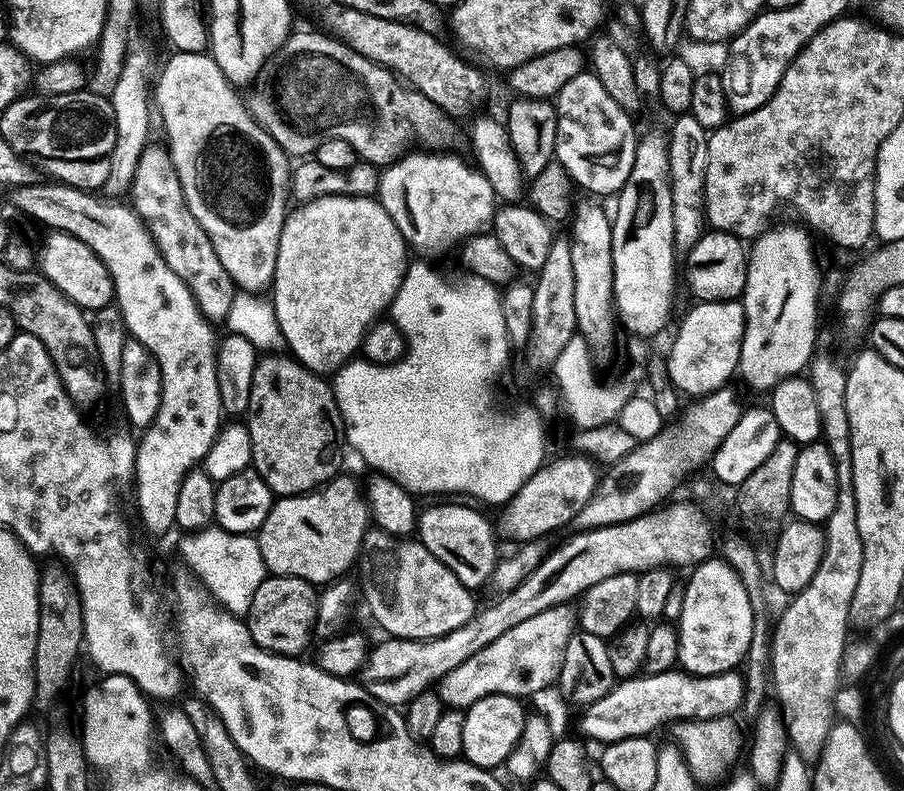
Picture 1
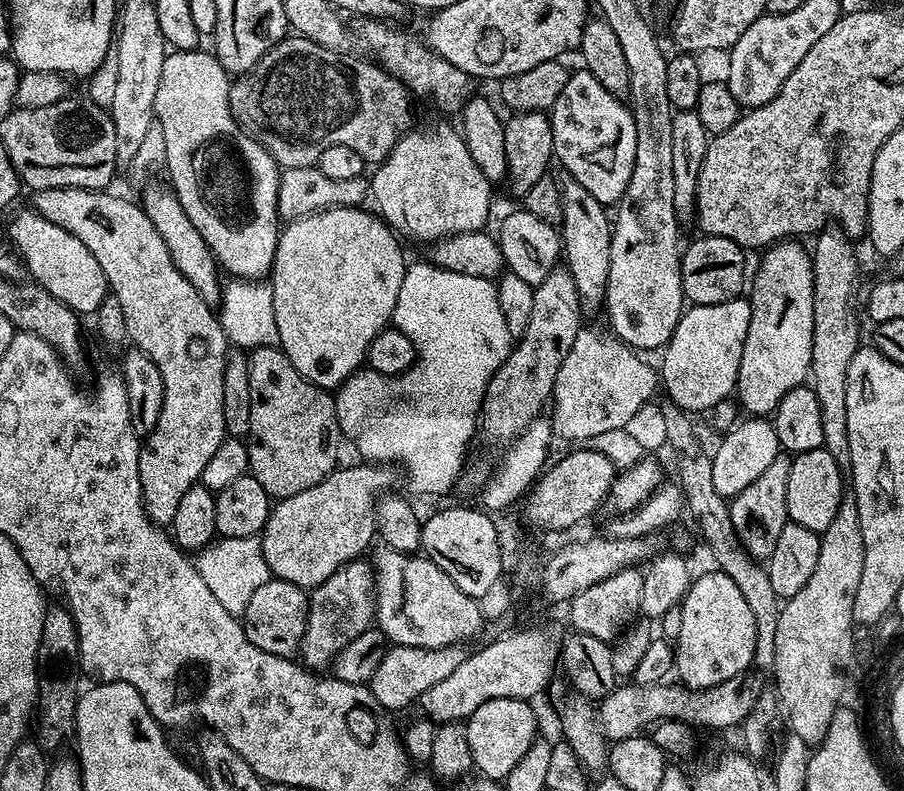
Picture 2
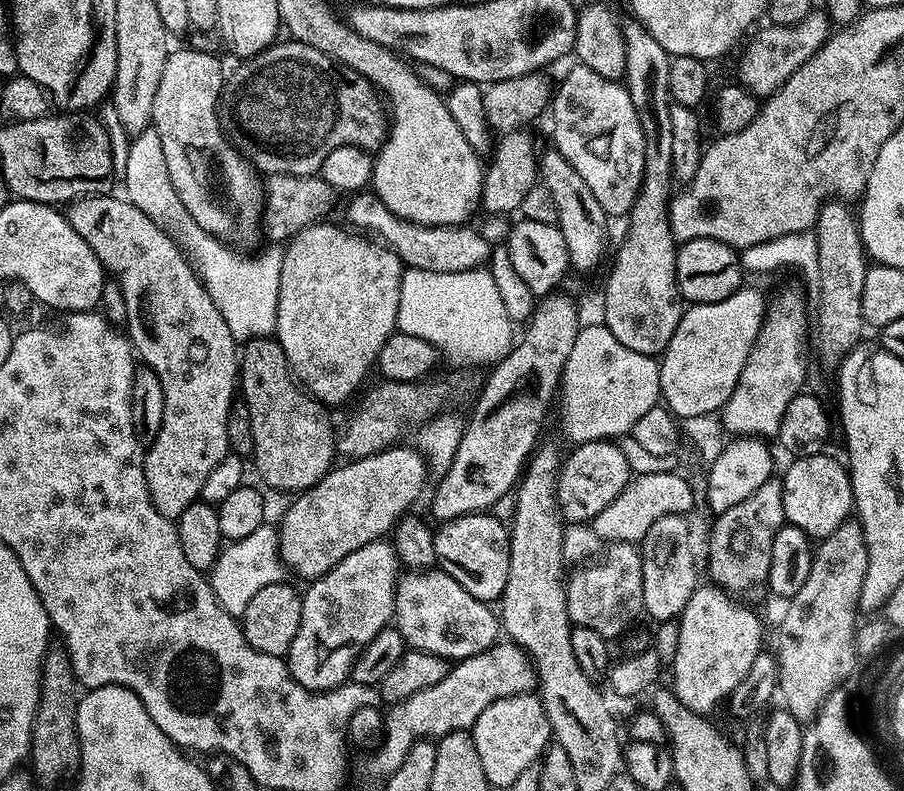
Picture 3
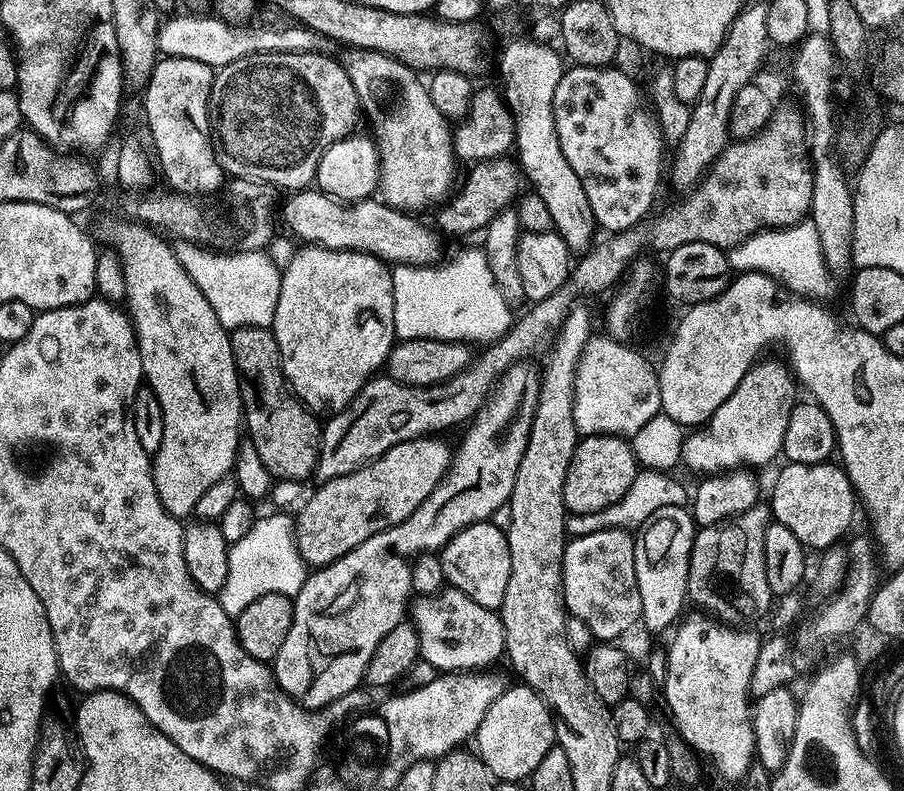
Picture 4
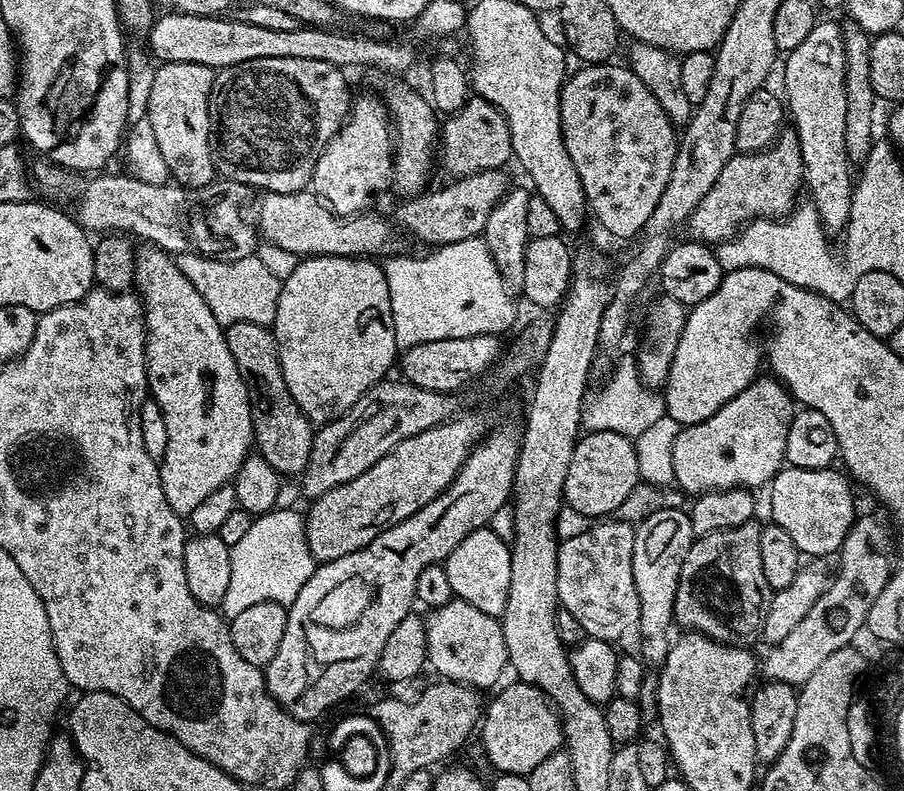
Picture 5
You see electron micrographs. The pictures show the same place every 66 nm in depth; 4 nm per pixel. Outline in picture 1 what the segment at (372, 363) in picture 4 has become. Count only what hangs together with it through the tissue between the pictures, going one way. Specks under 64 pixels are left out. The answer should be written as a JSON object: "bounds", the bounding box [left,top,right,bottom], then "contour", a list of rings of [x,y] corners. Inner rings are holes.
{"bounds":[270,196,410,374],"contour":[[[322,196],[313,200],[305,200],[299,206],[293,207],[284,217],[282,234],[278,242],[278,254],[276,255],[276,269],[270,285],[270,301],[276,312],[278,326],[285,336],[287,351],[295,359],[299,360],[305,368],[317,374],[332,374],[336,369],[343,367],[361,351],[364,343],[364,335],[368,333],[368,327],[375,324],[391,309],[392,300],[404,276],[404,271],[410,263],[410,249],[404,243],[398,226],[394,226],[394,218],[386,214],[386,210],[380,205],[379,199],[372,196]]]}

